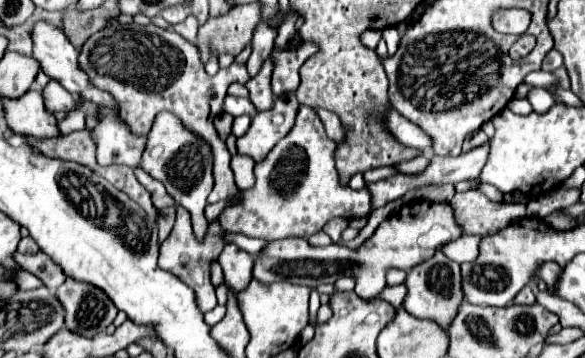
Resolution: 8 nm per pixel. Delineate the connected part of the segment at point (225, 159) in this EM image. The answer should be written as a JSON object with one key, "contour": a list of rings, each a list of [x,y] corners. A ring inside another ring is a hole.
{"contour":[[[114,23],[94,33],[80,49],[78,63],[82,71],[90,77],[90,83],[106,93],[110,93],[118,105],[118,117],[134,135],[146,135],[152,127],[152,119],[158,111],[174,113],[192,133],[198,133],[214,153],[214,189],[208,195],[208,203],[218,203],[234,195],[236,183],[230,169],[230,153],[226,143],[218,137],[212,125],[210,99],[214,95],[224,95],[230,83],[244,85],[250,75],[246,65],[232,63],[220,69],[214,77],[208,77],[196,45],[182,39],[176,31],[160,29],[156,25],[120,25]]]}

